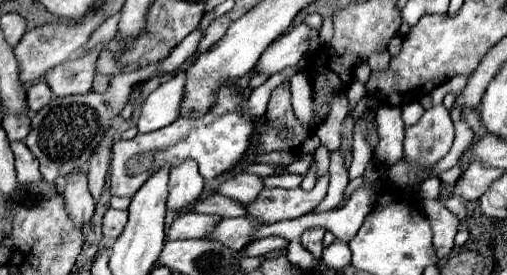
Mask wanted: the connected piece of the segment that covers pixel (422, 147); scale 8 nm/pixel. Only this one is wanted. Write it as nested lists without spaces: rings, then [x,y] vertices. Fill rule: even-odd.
[[[435,105],[407,129],[405,133],[405,157],[409,165],[431,167],[445,157],[453,145],[455,129],[449,111],[443,105]]]

